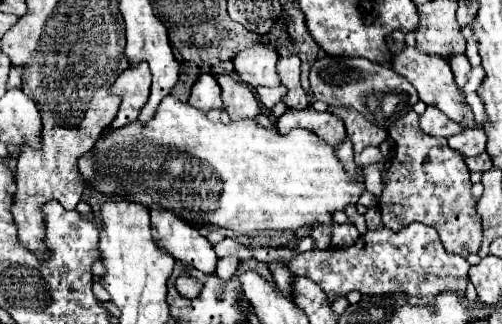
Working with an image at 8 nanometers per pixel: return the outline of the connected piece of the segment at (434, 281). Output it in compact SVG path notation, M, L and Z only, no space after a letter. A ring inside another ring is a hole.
M412 223L402 231L392 231L388 227L380 231L368 231L348 249L300 253L292 257L288 267L294 275L308 277L318 283L328 295L328 301L358 289L362 295L404 293L408 295L408 303L428 305L443 291L456 291L463 297L468 285L470 265L464 257L448 255L444 251L436 229L422 223Z

